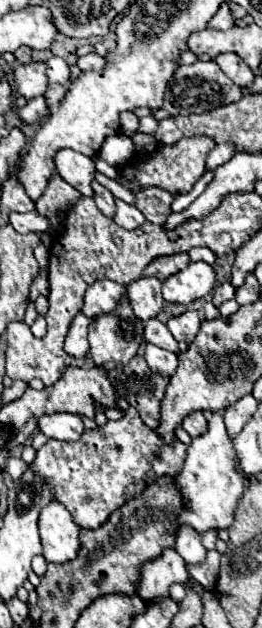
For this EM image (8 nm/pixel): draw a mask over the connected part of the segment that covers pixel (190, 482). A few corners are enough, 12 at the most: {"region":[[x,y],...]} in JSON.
{"region":[[221,413],[187,449],[175,477],[175,527],[233,523],[245,477]]}

